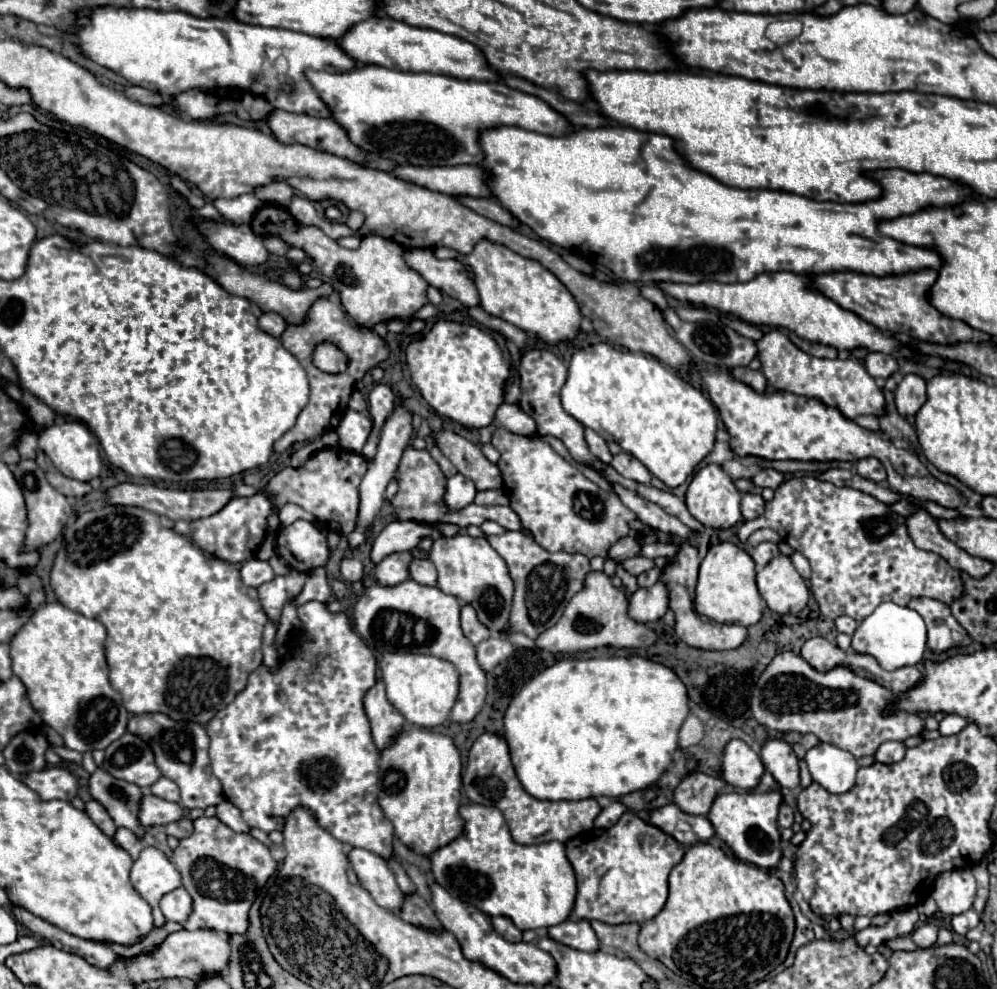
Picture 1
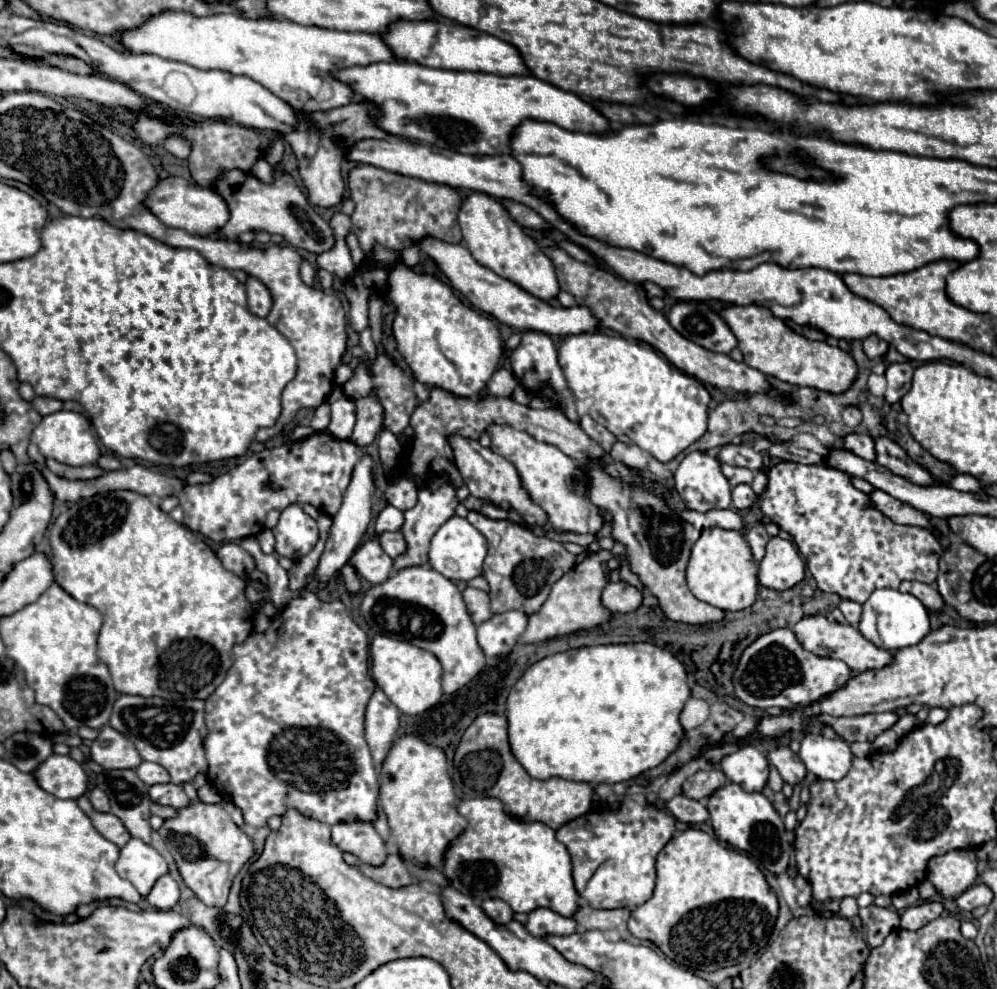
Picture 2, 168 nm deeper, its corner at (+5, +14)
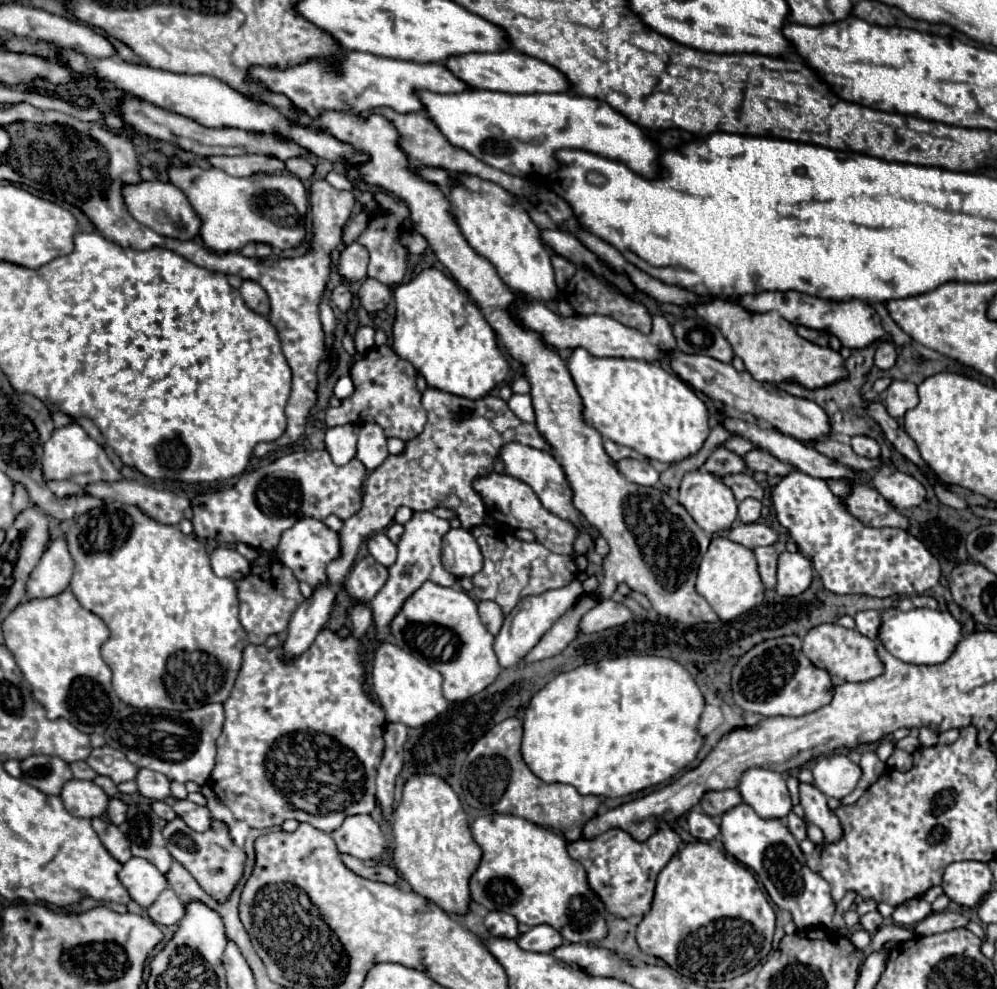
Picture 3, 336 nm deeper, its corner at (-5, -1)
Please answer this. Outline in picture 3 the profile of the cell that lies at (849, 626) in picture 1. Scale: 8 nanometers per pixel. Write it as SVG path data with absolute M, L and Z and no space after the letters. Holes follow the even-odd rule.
M861 611L855 615L857 631L869 639L877 639L877 629L879 629L879 611Z

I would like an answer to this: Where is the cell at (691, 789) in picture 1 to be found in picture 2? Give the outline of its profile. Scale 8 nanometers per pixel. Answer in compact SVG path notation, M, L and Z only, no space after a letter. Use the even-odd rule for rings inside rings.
M699 770L699 772L695 772L693 776L689 776L683 782L683 794L687 798L693 798L693 800L709 798L715 792L715 788L717 786L721 788L725 782L727 782L727 778L725 778L725 774L721 770L719 770L719 782L717 782L717 774L711 774L711 770L709 772Z

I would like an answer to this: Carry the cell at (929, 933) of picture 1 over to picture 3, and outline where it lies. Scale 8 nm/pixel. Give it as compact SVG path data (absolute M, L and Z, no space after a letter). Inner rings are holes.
M949 911L931 913L931 915L927 915L927 919L919 921L913 927L913 933L915 935L935 935L935 933L943 933L943 931L949 931L949 929L965 927L967 921L969 919L961 913L949 913Z

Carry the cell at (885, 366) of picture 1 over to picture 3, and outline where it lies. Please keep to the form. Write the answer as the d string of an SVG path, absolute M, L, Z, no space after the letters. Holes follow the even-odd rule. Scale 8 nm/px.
M879 343L875 351L875 367L879 369L891 369L897 361L897 349L893 343Z

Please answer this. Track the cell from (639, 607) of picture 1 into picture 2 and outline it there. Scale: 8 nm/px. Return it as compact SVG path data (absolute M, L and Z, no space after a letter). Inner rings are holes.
M607 582L601 592L601 604L609 608L609 612L633 612L641 606L643 592L635 590L625 582Z

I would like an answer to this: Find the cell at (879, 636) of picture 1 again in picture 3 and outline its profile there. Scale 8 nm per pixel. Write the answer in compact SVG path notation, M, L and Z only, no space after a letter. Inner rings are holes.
M889 607L881 611L879 641L893 657L905 663L913 663L913 665L943 663L953 653L959 639L961 639L961 625L951 617L951 613L933 611L933 609L901 611L897 607Z

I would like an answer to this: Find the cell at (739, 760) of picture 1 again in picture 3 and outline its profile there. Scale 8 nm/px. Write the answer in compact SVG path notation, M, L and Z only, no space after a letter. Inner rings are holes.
M747 769L739 781L739 793L743 801L755 809L757 815L763 815L763 819L783 819L793 807L785 779L771 769Z

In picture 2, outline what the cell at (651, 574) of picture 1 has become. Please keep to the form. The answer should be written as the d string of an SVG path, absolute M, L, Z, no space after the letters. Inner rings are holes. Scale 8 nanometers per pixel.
M621 566L621 568L619 568L619 576L621 576L621 582L625 582L625 584L629 584L629 586L635 586L637 590L643 588L641 580L639 580L627 566Z

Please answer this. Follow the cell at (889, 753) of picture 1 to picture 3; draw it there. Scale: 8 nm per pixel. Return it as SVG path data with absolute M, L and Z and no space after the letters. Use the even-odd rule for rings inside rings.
M895 749L893 755L887 759L887 765L897 769L897 771L909 771L911 769L911 755L907 751L901 751L901 749Z

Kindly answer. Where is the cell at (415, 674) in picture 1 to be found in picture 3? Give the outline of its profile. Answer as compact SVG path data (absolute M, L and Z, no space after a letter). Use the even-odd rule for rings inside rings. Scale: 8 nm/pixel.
M381 643L381 647L375 651L371 683L377 701L383 705L387 713L387 721L403 723L407 727L423 727L449 707L441 691L443 677L439 675L439 671L391 643Z

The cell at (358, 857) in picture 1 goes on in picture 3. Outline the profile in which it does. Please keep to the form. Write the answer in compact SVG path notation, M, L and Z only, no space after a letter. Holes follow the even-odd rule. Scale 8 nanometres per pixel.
M353 815L345 819L339 829L331 833L337 849L361 861L383 861L387 855L387 841L371 815Z

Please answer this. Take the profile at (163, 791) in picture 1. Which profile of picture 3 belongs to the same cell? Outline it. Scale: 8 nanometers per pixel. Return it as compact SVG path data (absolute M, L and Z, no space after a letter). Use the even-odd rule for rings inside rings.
M139 769L135 783L139 787L139 793L151 801L165 801L171 797L171 783L165 775L159 775L157 771Z

